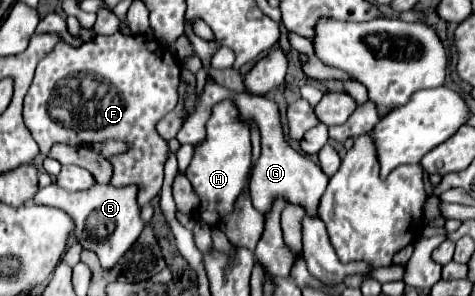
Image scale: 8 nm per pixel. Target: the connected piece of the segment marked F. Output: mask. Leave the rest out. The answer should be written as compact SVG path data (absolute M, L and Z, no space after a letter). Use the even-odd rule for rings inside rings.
M97 36L79 48L59 42L53 54L43 58L35 70L23 102L23 118L43 156L49 156L55 144L89 146L105 140L125 142L128 151L109 158L113 166L111 184L117 188L137 184L137 204L143 206L159 194L163 184L169 146L157 133L156 126L169 112L169 102L177 102L179 72L177 58L155 38Z

